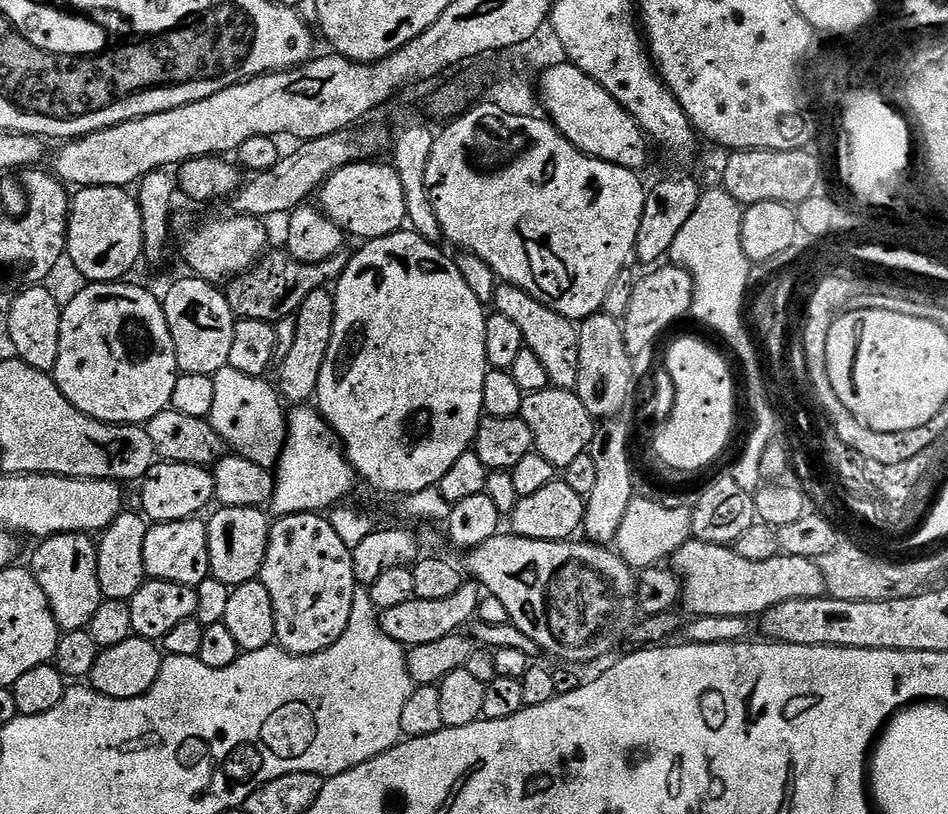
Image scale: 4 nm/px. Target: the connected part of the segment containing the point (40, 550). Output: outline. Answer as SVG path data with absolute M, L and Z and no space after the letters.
M59 532L37 544L40 545L32 556L30 571L38 586L42 586L42 594L46 594L46 602L50 602L58 626L64 632L87 629L102 599L98 586L97 541L82 532Z

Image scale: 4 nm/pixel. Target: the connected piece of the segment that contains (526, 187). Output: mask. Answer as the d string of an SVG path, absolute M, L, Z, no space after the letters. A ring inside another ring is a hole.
M477 103L461 116L455 117L449 124L452 125L444 133L440 132L435 137L425 176L425 188L434 206L434 214L438 214L438 226L442 226L444 240L447 243L457 244L457 249L473 252L478 258L482 258L482 262L486 262L486 266L490 266L490 270L494 270L494 274L503 283L513 284L526 290L526 294L538 298L538 302L550 306L550 310L562 314L567 320L579 322L601 311L611 284L623 268L629 267L635 253L635 239L638 238L646 195L646 185L644 186L639 180L641 177L617 164L611 164L593 156L585 156L547 118L539 120L538 117L529 116L529 114L506 116L504 111L484 108ZM484 140L500 140L500 164L496 164L496 172L484 172L484 176L480 176L480 172L476 172L472 164L480 164L480 160L476 160L476 152L488 152L488 148L484 148Z

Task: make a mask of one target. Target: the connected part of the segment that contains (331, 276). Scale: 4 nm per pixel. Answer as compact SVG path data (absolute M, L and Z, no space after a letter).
M286 250L269 251L249 272L227 281L226 295L230 310L241 320L261 320L276 325L288 316L295 316L302 302L306 302L306 298L310 298L314 290L335 285L346 270L349 259L349 253L342 250L317 264L307 264L294 258Z

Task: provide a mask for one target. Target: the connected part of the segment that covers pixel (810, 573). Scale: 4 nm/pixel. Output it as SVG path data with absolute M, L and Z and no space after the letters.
M690 539L670 558L670 567L682 581L682 604L697 616L747 616L759 617L766 610L791 600L809 600L824 596L824 575L815 559L794 557L785 554L766 558L766 562L749 562L737 554L735 547L711 544Z

